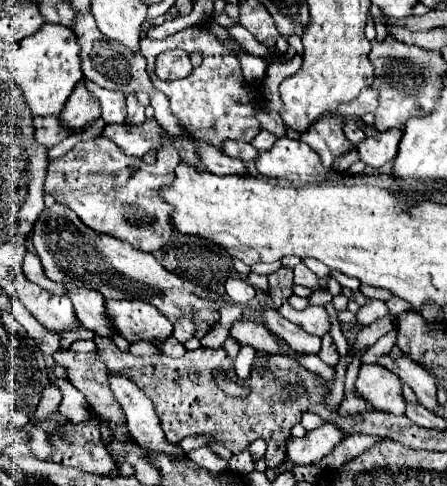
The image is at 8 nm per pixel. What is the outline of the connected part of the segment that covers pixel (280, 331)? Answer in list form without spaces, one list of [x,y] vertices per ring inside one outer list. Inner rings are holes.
[[[272,308],[266,310],[266,324],[272,332],[282,336],[292,350],[296,350],[300,354],[320,354],[322,340],[318,336],[304,332],[296,324],[292,324],[286,318],[282,318],[280,314],[276,314]]]

